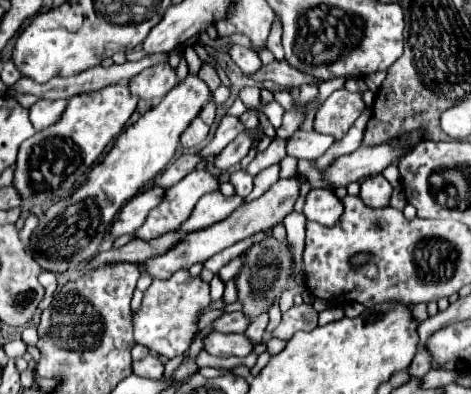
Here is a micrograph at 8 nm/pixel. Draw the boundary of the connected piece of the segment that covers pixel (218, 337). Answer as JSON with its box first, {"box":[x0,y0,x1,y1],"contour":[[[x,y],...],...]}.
{"box":[204,331,256,357],"contour":[[[214,331],[204,339],[204,349],[216,357],[246,357],[254,347],[256,343],[252,343],[246,335],[222,335]]]}

